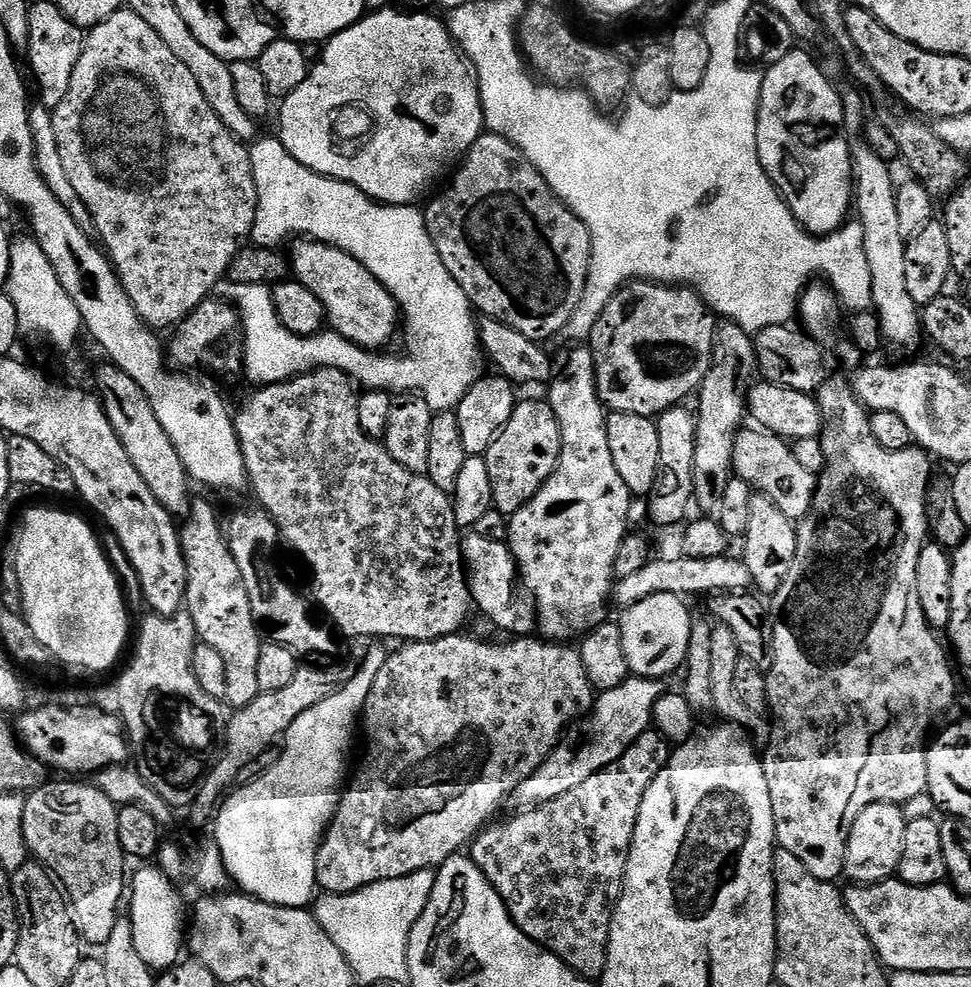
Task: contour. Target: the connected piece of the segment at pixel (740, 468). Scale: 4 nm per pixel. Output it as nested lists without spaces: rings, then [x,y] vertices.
[[[741,430],[732,443],[732,471],[757,493],[770,498],[786,518],[794,522],[804,519],[812,510],[812,499],[816,493],[817,473],[804,469],[798,458],[794,458],[792,444],[772,432]]]

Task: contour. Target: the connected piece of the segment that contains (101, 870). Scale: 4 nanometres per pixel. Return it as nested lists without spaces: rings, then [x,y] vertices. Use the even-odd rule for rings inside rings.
[[[56,778],[51,782],[45,782],[38,788],[33,788],[31,792],[27,793],[25,802],[25,814],[22,817],[22,834],[25,838],[25,846],[28,848],[28,855],[35,860],[37,864],[44,865],[49,872],[56,878],[56,883],[60,885],[71,909],[72,919],[76,922],[76,929],[80,931],[80,939],[85,945],[96,944],[96,946],[103,946],[110,938],[111,931],[114,930],[114,922],[116,917],[121,913],[120,899],[122,901],[126,896],[126,874],[124,878],[124,863],[126,857],[122,850],[122,842],[118,842],[118,805],[106,796],[101,788],[97,788],[95,783],[88,782],[83,784],[83,779],[80,778]]]

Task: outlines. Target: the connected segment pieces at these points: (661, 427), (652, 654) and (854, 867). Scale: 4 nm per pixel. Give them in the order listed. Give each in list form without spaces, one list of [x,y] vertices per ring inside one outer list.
[[[684,406],[668,408],[660,413],[656,420],[658,430],[658,474],[654,478],[654,486],[649,490],[646,497],[648,512],[656,524],[676,524],[688,512],[688,507],[693,507],[694,497],[692,487],[694,486],[694,446],[696,445],[696,421],[697,417],[692,416],[684,409]]]
[[[654,594],[626,609],[619,626],[629,673],[645,678],[665,678],[687,661],[694,616],[688,613],[684,604],[687,603],[674,594]]]
[[[874,802],[854,818],[854,826],[850,830],[850,838],[846,842],[846,858],[844,859],[844,876],[852,884],[880,884],[884,880],[893,879],[898,873],[898,862],[902,862],[902,846],[906,839],[906,826],[909,820],[904,817],[901,805],[890,802]]]

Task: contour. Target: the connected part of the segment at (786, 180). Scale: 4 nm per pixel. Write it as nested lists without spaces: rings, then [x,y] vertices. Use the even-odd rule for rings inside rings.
[[[799,48],[771,67],[763,73],[760,108],[754,114],[758,158],[797,222],[813,236],[828,236],[844,227],[854,204],[852,149],[844,126],[843,97],[813,58]]]

